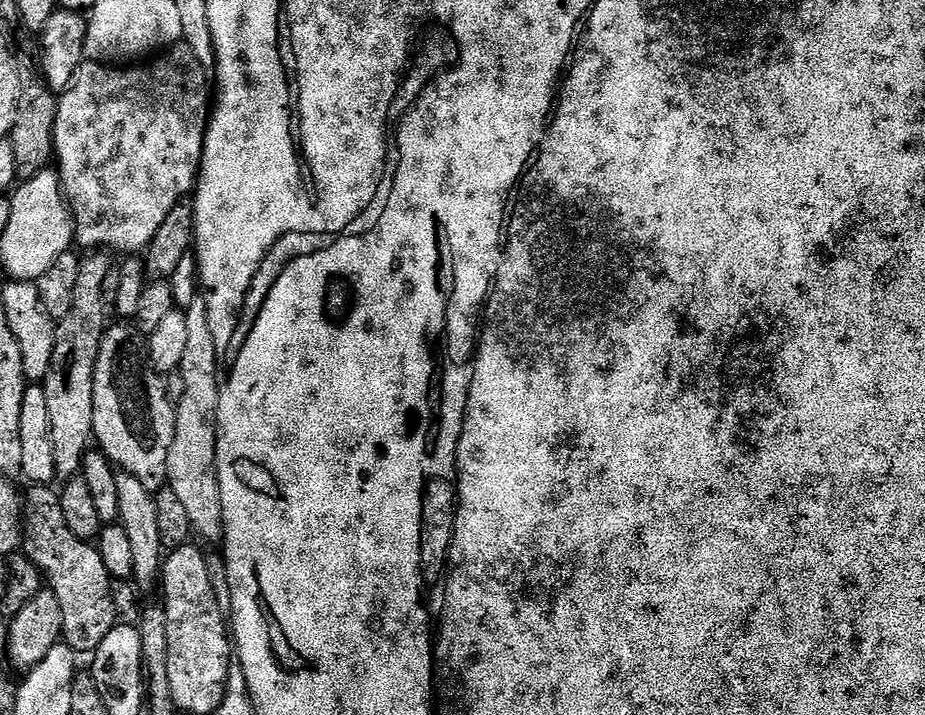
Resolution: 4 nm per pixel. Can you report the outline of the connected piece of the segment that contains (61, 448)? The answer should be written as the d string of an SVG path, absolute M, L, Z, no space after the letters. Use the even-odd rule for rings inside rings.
M104 250L93 251L81 259L78 279L74 285L74 302L66 318L56 324L54 358L50 358L50 370L42 387L46 394L46 410L50 414L50 446L54 452L54 470L58 474L79 473L84 467L84 454L89 451L94 440L94 362L98 360L100 343L106 334L106 305L102 285L106 282L106 274L113 271L111 259L113 257Z

